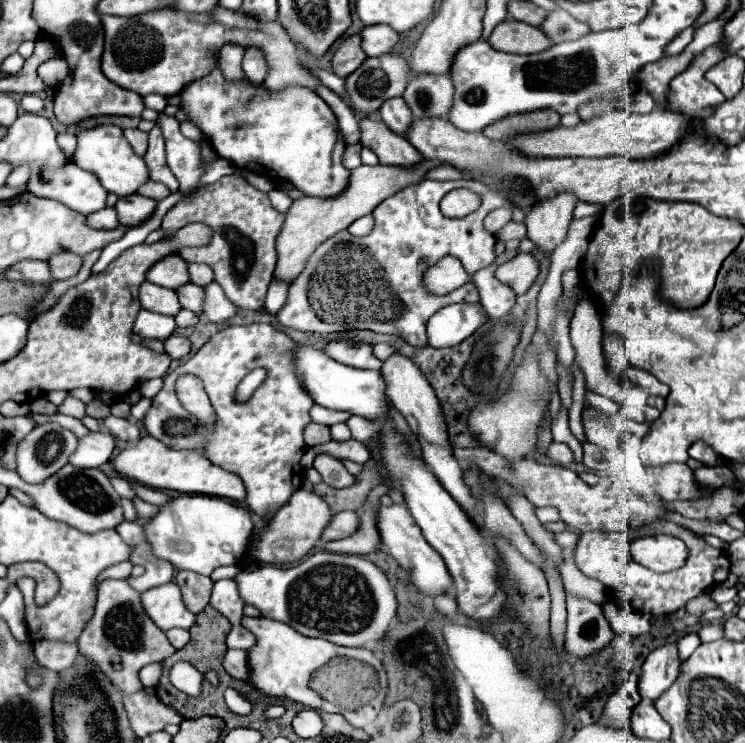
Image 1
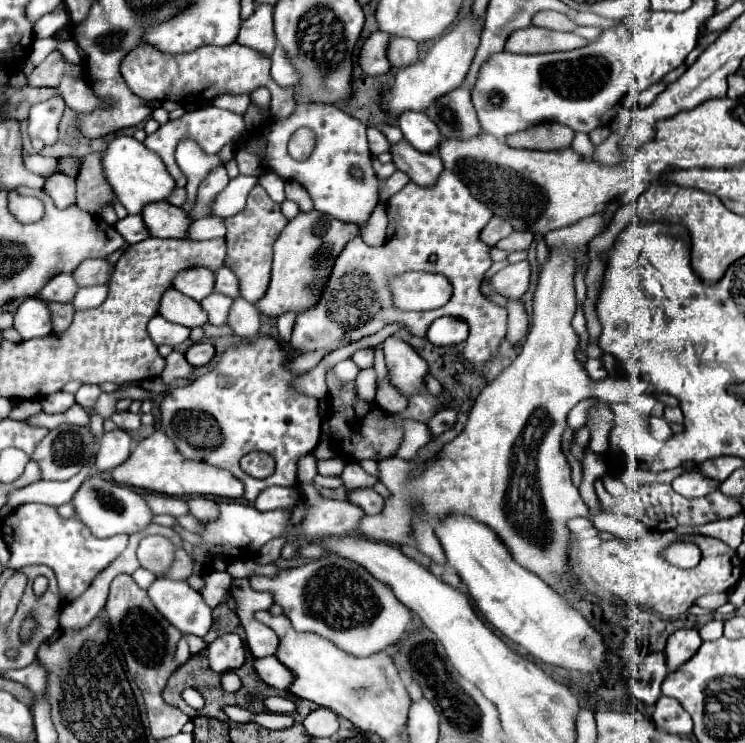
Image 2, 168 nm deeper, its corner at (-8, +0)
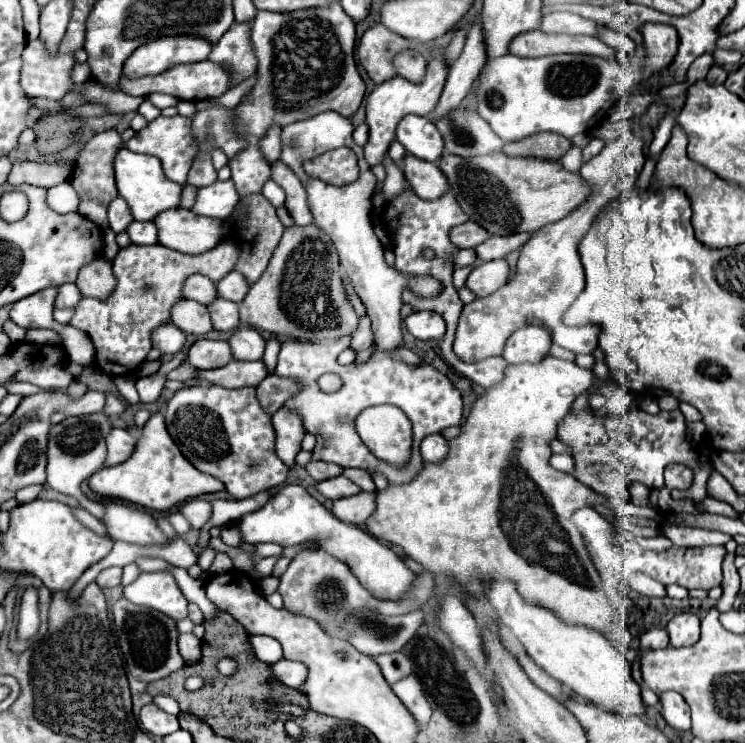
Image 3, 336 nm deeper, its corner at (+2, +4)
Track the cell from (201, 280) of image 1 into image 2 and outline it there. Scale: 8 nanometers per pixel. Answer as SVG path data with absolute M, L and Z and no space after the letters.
M222 268L214 276L216 276L216 290L220 290L224 296L230 296L230 298L240 296L238 278L230 268Z

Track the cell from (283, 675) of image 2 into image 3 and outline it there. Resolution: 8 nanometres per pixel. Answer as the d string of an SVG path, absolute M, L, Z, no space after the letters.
M278 660L278 662L270 664L270 670L282 684L286 684L290 688L300 688L302 680L306 680L306 666L300 662Z

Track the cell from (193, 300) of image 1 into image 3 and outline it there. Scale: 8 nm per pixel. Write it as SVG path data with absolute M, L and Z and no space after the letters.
M216 298L212 304L208 304L208 312L214 324L214 330L226 330L232 332L240 324L238 316L238 304L226 298Z

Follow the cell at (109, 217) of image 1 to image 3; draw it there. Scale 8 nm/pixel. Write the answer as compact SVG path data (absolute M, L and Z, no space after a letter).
M130 222L130 226L126 228L130 240L134 244L156 244L158 236L156 236L156 226L152 222Z

